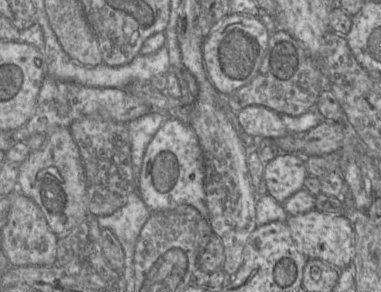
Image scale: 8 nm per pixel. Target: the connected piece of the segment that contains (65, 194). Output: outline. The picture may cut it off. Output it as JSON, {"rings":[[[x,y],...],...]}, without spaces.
{"rings":[[[70,128],[55,129],[41,149],[31,150],[20,165],[17,185],[17,190],[40,208],[50,230],[57,236],[67,234],[83,222],[89,213],[86,177]]]}

